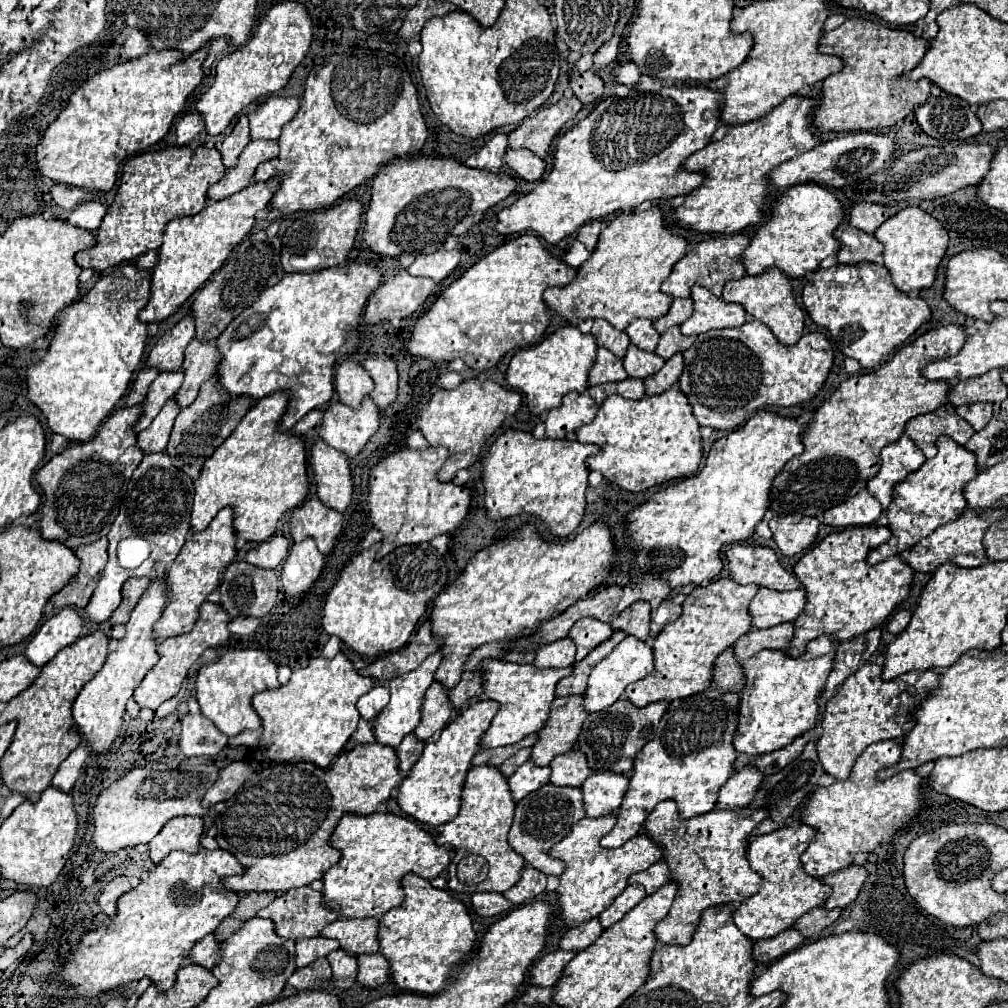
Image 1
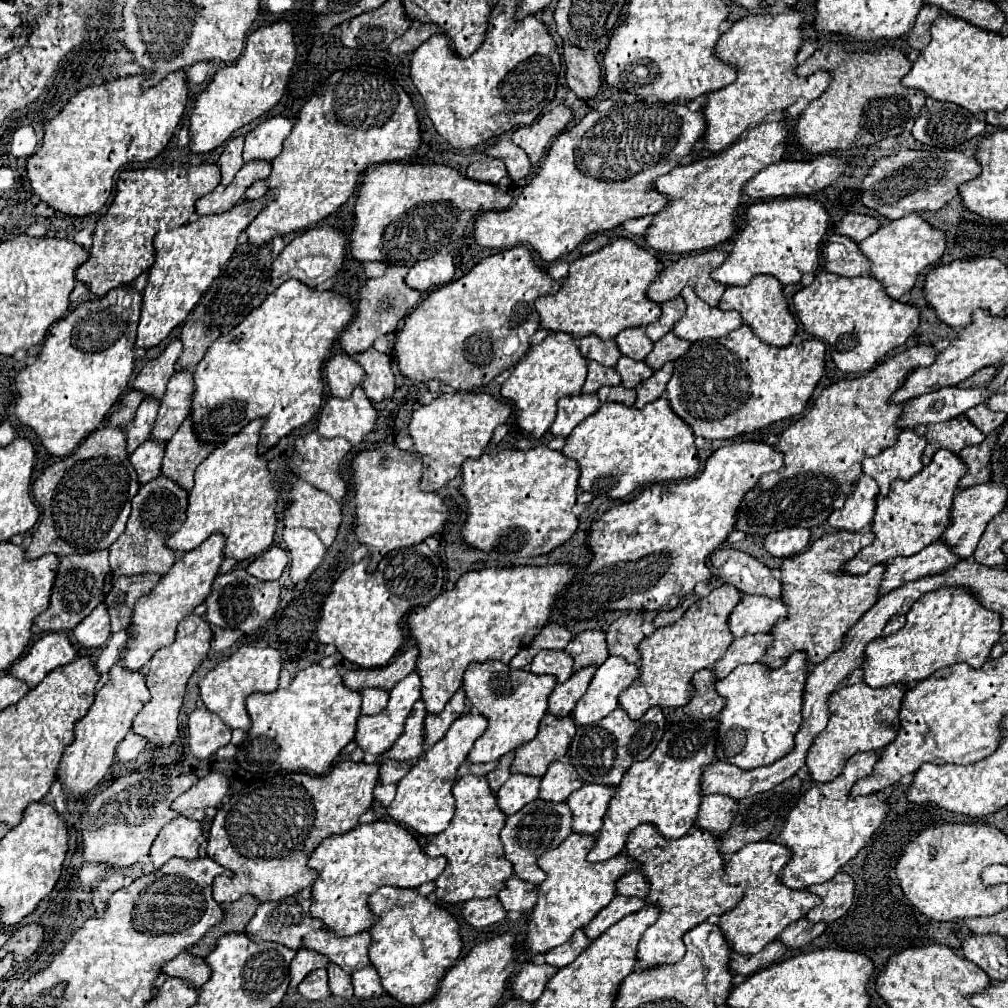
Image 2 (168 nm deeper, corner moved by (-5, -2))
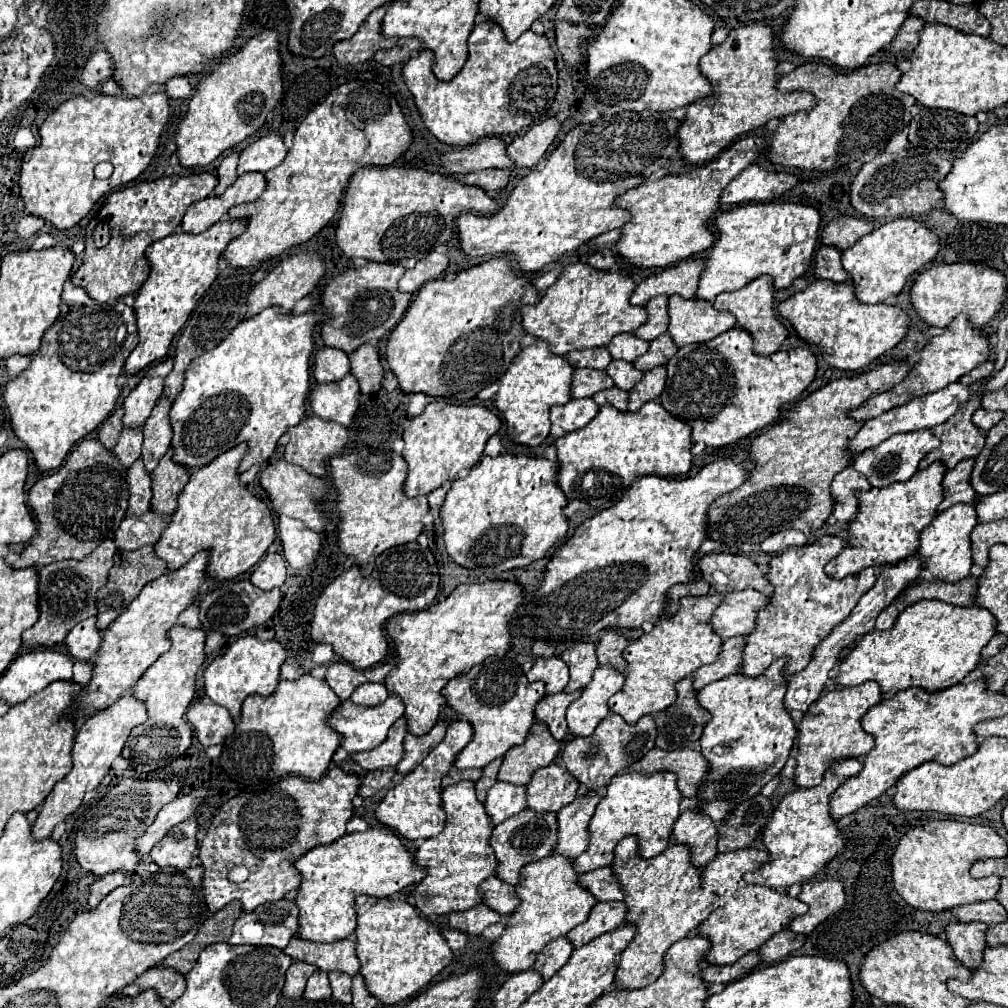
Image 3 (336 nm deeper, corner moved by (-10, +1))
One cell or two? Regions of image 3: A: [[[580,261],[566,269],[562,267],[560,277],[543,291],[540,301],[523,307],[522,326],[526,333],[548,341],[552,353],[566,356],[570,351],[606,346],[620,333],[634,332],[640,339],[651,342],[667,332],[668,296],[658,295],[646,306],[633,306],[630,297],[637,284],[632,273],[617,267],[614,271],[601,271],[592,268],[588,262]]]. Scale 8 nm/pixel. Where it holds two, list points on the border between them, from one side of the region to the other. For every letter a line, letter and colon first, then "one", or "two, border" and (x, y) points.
A: two, border (645, 306), (647, 318), (632, 331)

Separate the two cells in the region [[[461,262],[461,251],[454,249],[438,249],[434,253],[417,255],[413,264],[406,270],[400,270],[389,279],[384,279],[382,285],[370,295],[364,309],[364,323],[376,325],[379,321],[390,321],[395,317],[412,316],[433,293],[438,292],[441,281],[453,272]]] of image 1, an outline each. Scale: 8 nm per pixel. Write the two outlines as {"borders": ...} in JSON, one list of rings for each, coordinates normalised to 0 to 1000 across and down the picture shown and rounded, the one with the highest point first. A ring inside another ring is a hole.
{"borders":[[[[435,247],[431,251],[414,253],[410,262],[404,266],[408,274],[429,276],[434,281],[441,276],[454,265],[457,260],[457,249],[450,247]]],[[[397,268],[367,293],[361,307],[361,320],[373,322],[376,318],[387,318],[392,314],[409,313],[437,282],[429,276],[408,274],[404,268]]]]}

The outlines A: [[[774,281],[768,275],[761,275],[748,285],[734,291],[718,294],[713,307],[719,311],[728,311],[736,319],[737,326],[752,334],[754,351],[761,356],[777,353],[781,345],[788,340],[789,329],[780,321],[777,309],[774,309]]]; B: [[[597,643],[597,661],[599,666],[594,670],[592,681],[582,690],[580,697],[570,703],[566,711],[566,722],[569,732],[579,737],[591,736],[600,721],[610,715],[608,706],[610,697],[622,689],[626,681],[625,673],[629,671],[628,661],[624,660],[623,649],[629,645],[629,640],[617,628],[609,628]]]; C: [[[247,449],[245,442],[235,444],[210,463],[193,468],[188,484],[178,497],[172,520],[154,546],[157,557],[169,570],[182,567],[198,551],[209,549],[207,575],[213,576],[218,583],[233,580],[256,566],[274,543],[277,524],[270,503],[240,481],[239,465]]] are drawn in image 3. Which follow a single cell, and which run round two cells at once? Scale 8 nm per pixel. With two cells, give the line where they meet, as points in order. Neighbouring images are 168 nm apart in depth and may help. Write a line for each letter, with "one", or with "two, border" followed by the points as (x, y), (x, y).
A: one
B: two, border (599, 666), (605, 664), (615, 667), (624, 674)
C: one

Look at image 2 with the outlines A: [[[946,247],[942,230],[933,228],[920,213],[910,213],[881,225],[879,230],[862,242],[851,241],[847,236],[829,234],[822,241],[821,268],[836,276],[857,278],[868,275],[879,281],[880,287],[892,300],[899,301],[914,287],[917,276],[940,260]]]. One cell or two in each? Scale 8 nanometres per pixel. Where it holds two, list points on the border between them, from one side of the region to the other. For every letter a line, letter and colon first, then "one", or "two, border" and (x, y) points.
A: two, border (858, 243), (858, 249), (870, 264), (868, 274)

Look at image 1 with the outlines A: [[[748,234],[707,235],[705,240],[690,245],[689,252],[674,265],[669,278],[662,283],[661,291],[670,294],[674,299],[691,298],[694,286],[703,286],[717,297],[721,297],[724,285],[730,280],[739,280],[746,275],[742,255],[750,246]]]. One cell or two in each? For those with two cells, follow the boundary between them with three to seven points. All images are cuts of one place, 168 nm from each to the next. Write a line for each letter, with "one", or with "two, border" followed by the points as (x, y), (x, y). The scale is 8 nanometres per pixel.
A: one

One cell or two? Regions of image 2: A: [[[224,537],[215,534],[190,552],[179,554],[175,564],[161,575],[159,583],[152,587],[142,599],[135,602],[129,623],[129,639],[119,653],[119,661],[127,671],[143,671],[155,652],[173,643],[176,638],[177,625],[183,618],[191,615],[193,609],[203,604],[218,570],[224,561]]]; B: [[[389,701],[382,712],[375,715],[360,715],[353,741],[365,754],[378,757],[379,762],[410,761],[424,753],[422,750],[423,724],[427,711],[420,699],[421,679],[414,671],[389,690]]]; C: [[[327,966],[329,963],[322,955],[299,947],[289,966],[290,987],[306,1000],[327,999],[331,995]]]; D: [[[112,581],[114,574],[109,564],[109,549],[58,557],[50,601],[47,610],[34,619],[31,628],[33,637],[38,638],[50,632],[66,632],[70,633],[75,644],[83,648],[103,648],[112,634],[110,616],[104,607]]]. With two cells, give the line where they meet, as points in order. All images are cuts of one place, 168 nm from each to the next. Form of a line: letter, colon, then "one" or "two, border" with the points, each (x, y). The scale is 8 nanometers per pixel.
A: one
B: two, border (419, 698), (406, 716), (402, 731), (397, 739), (377, 756)
C: two, border (326, 968), (318, 967), (311, 971), (294, 989)
D: two, border (103, 603), (95, 607), (69, 632)

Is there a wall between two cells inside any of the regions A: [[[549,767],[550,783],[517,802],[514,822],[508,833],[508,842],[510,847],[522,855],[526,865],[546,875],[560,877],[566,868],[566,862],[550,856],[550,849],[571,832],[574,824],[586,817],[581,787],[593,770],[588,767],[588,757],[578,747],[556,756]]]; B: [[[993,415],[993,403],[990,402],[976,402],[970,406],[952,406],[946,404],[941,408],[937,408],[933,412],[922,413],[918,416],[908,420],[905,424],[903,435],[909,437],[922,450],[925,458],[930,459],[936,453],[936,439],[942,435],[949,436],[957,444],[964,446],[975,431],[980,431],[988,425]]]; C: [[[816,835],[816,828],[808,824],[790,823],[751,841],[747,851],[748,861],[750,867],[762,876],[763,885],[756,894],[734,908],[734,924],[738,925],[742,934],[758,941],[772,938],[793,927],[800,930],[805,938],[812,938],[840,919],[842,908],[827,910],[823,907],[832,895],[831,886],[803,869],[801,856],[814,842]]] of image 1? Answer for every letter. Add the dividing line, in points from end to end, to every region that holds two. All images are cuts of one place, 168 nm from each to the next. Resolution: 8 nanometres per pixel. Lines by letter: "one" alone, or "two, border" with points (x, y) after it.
A: two, border (550, 783), (565, 785), (580, 787)
B: two, border (955, 407), (955, 413), (975, 430)
C: two, border (822, 906), (819, 905), (810, 909), (793, 926)

